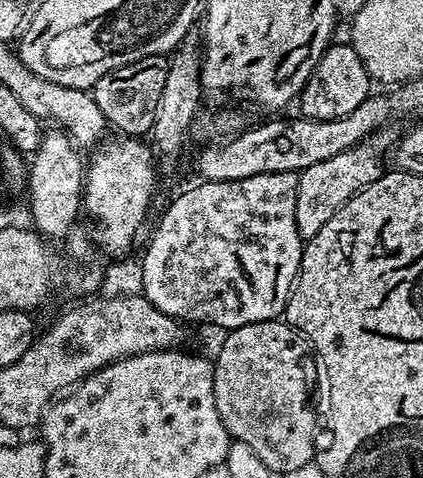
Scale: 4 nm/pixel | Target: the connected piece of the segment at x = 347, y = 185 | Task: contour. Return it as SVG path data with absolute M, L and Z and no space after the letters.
M367 142L357 144L354 148L345 150L341 154L333 154L333 158L325 158L325 162L317 162L317 166L309 166L304 172L298 173L299 185L295 213L297 214L297 230L303 235L304 241L314 238L317 230L321 230L321 226L325 226L325 222L329 222L329 218L333 218L333 214L337 214L337 210L345 206L345 202L349 202L349 198L353 198L356 192L377 182L377 178L383 175L385 165L377 157L371 156L369 145L370 143Z

